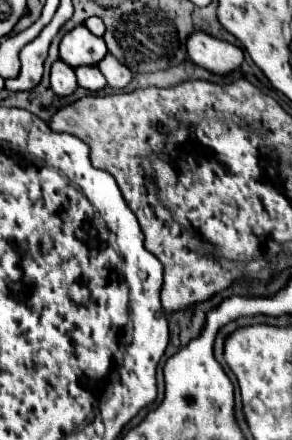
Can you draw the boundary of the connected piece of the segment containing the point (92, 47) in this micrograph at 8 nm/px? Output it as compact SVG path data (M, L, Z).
M85 25L73 27L59 45L59 57L71 67L97 65L107 53L103 37L95 37Z

